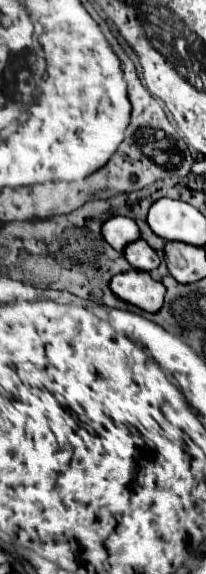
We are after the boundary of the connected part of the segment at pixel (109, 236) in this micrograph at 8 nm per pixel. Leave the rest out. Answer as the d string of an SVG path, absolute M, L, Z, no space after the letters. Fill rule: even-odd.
M114 216L108 222L104 222L102 234L114 250L124 250L126 244L136 242L140 238L140 230L136 222L126 216Z

